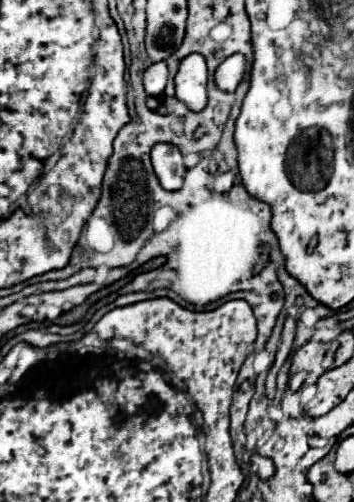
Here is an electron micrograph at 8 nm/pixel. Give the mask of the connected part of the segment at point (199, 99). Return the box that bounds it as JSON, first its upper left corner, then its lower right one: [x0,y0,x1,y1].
[175,55,207,113]

